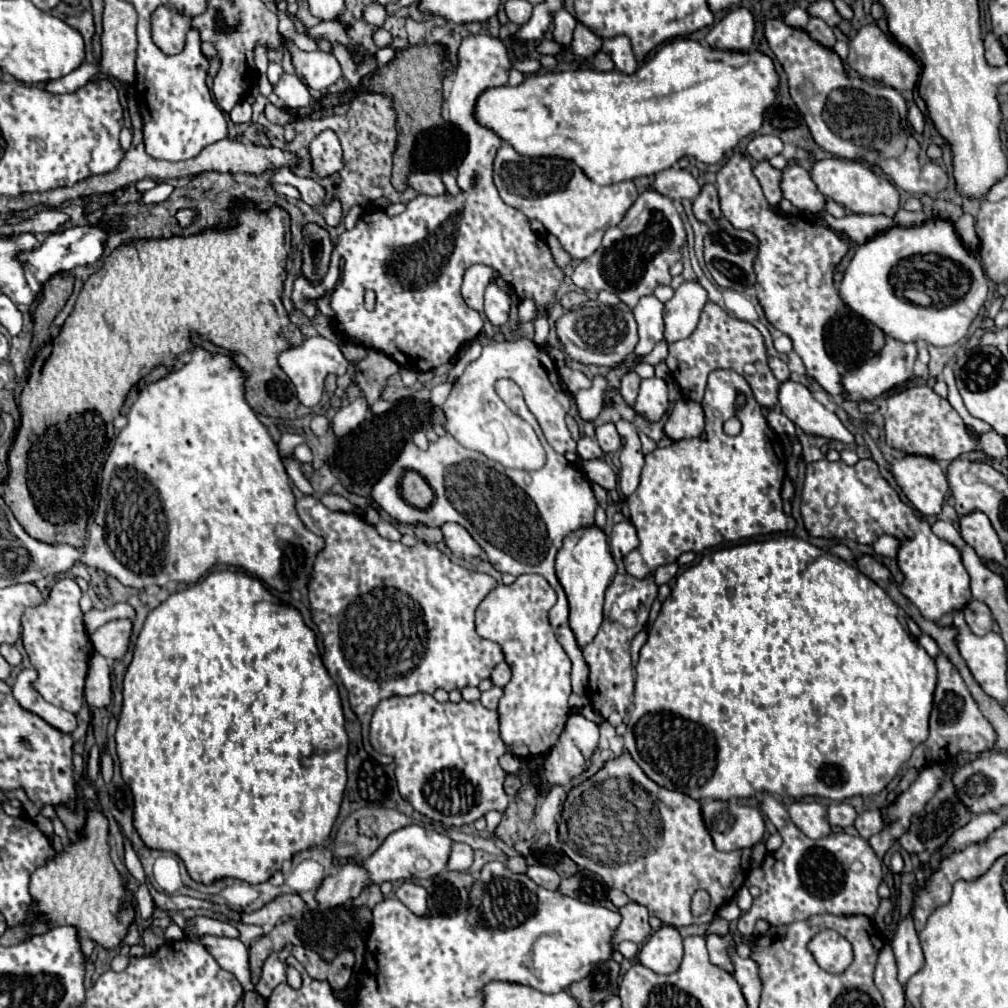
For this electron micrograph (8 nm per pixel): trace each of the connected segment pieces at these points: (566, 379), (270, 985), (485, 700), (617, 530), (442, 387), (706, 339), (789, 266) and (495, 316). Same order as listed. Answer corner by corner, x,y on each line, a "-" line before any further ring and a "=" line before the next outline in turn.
568,366
558,368
558,376
560,376
560,382
564,384
564,388
568,392
576,392
576,390
582,390
582,388
590,388
592,386
592,380
584,372
572,370
=
270,954
268,960
264,962
260,980
258,980
258,994
262,998
268,998
272,994
272,990
286,982
286,964
278,960
276,954
=
492,686
490,690
482,692
480,702
482,702
482,706
484,706
484,708
496,710
496,708
498,708
498,700
500,700
500,696
502,696
502,688
494,688
494,686
=
630,520
622,524
614,524
612,534
610,534
610,552
618,564
622,564
622,558
638,546
638,536
636,528
630,524
=
440,382
440,384
436,384
436,386
432,388
430,402
432,402
434,406
442,406
442,404
444,404
444,400
448,398
448,394
450,394
450,388
452,388
452,384
450,384
450,382
=
712,302
704,306
696,330
688,338
670,344
666,366
672,372
674,380
678,382
682,396
692,402
702,402
706,378
712,370
718,368
736,370
738,374
742,374
748,380
748,384
754,388
754,396
760,406
772,408
778,402
780,382
774,378
774,374
768,368
768,356
762,334
752,324
728,316
720,306
=
734,154
716,174
716,188
718,188
718,198
720,198
720,208
722,214
732,222
734,228
742,228
742,230
750,230
758,236
760,240
760,250
758,250
758,260
754,262
754,270
756,270
756,292
758,292
758,300
760,306
764,308
764,314
768,318
768,322
778,328
780,332
788,334
794,342
794,352
800,354
800,358
804,360
806,372
832,396
842,396
844,394
844,386
842,386
842,376
836,368
836,364
828,358
826,350
824,350
824,326
826,322
836,314
836,310
840,308
842,300
838,296
838,290
834,286
834,268
836,264
842,260
842,256
848,252
848,244
846,240
836,234
834,230
830,230
826,224
820,222
804,222
800,218
794,216
784,216
784,214
776,214
768,208
768,202
764,198
764,192
760,188
758,178
752,172
752,162
744,156
744,154
=
490,284
486,288
484,294
484,314
490,320
492,326
502,328
508,320
508,312
510,312
510,298
506,296
506,292
502,292
496,284

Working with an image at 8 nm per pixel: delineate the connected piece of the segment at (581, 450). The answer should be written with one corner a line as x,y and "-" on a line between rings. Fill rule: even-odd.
580,438
578,440
578,450
576,450
578,454
580,454
580,458
582,460
594,460
594,458
602,458
602,450
600,450
600,446
598,446
598,442
596,440
592,440
592,438

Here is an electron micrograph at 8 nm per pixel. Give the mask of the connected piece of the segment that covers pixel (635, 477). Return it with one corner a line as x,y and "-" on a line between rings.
618,422
616,430
626,440
620,452
620,490
624,496
630,496
638,488
638,482
640,482
644,454
640,452
638,432
630,422

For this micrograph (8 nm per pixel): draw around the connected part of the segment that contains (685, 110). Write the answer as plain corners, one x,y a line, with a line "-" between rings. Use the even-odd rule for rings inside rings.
678,38
668,42
666,46
662,46
654,58
650,58
642,68
638,68
634,74
624,74
618,70
610,70
610,72
598,72
598,70
573,70
563,72
539,72
532,74
530,78
526,78
522,84
518,86
496,86
496,88
488,88
484,90
478,100
476,100
476,108
474,108
474,116
478,120
478,124
482,124
484,128
492,130
498,138
502,138
504,142
508,142
518,154
528,156
528,158
548,158
548,156
556,156
556,158
564,158
574,162
578,168
582,168
582,172
596,184
614,184
614,182
624,182
624,180
634,180
638,176
652,176
654,172
672,168
682,156
696,156
700,162
706,164
716,164
722,160
722,156
732,150
742,138
754,134
760,130
762,126
762,114
764,110
774,102
776,96
776,88
778,88
778,74
774,70
774,62
752,50
752,52
722,52
722,50
712,50
706,48
694,40
686,40
686,38

